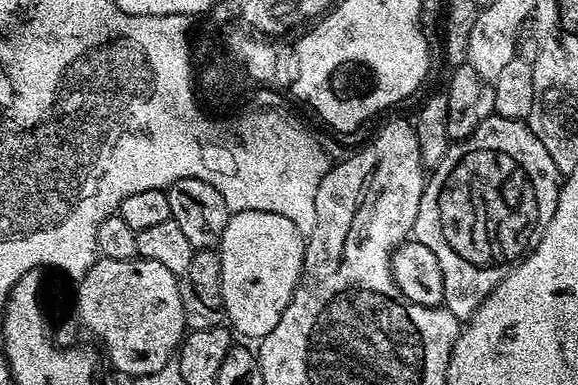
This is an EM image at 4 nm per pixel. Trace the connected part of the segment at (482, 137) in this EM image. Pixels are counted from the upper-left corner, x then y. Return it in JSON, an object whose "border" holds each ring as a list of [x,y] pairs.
{"border":[[[493,115],[487,117],[465,141],[449,144],[442,163],[438,163],[427,178],[422,203],[418,203],[418,219],[414,219],[412,233],[415,240],[421,241],[423,245],[430,247],[430,251],[434,251],[434,259],[438,259],[438,267],[442,267],[442,279],[444,280],[444,300],[442,305],[443,308],[450,311],[450,315],[454,315],[462,323],[467,323],[474,315],[474,311],[478,311],[478,307],[482,302],[492,294],[494,287],[498,287],[502,283],[502,279],[506,279],[509,272],[508,268],[515,266],[531,250],[534,242],[550,223],[550,219],[558,207],[561,184],[562,175],[558,171],[554,159],[550,159],[546,147],[542,147],[542,143],[532,134],[531,129],[528,128],[524,121],[515,121],[514,119]]]}

